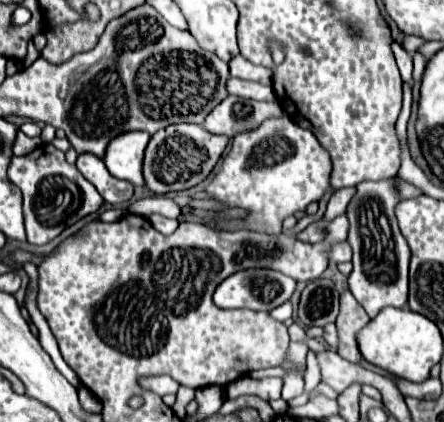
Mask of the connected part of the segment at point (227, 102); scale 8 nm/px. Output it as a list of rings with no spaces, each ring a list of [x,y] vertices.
[[[228,96],[206,116],[202,126],[212,134],[234,138],[240,132],[258,128],[264,120],[274,116],[282,116],[282,108],[278,102],[256,102]]]

